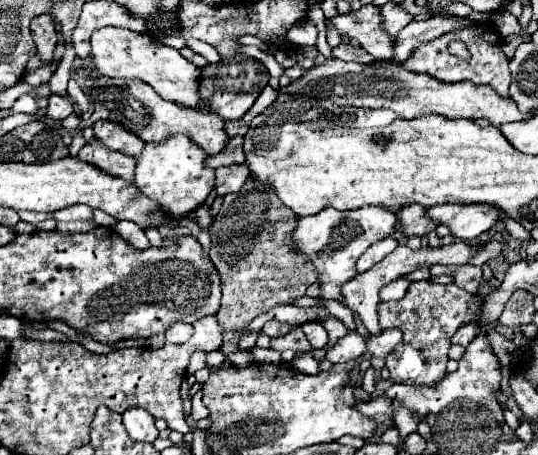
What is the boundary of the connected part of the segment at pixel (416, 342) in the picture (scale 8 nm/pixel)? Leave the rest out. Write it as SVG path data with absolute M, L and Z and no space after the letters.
M412 282L402 300L380 302L378 304L378 320L382 328L400 328L404 338L396 346L396 350L386 358L386 368L390 370L390 378L400 384L420 384L434 386L446 376L448 348L456 330L468 322L474 322L478 316L478 306L482 302L482 294L470 294L458 288L454 282L450 284L432 284L432 282Z

